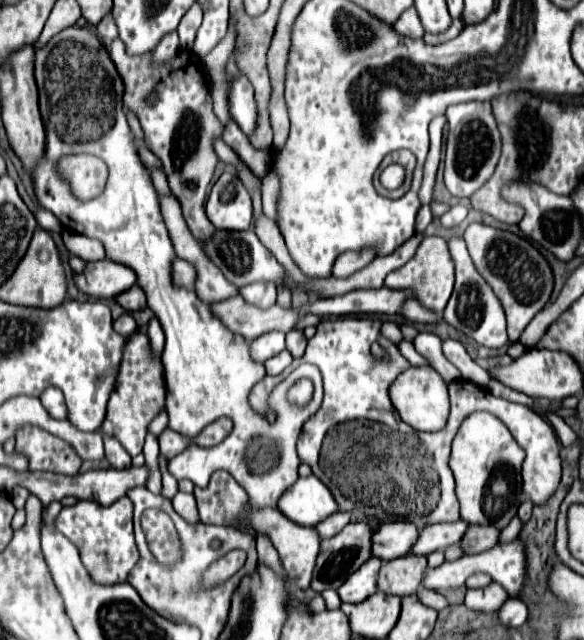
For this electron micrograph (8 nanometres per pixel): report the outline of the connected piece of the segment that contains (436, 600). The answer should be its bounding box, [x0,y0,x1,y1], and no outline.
[418,588,448,611]

